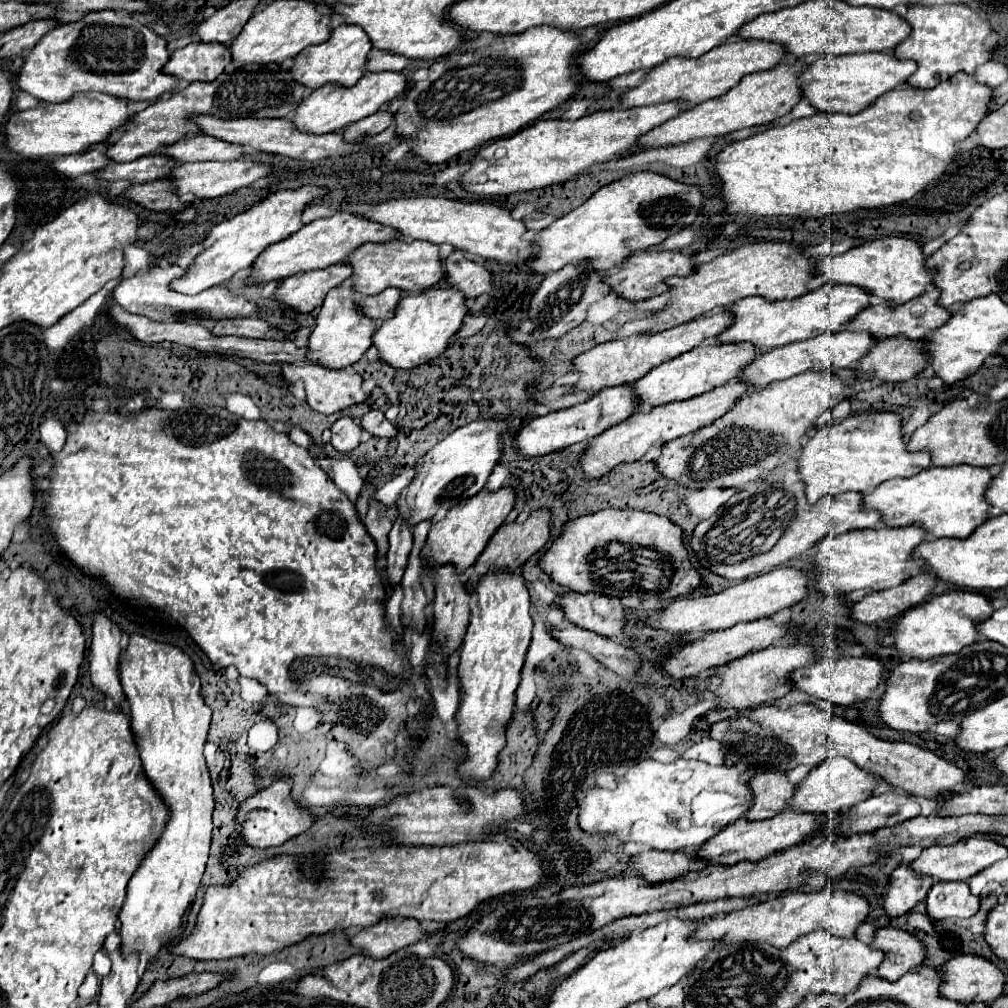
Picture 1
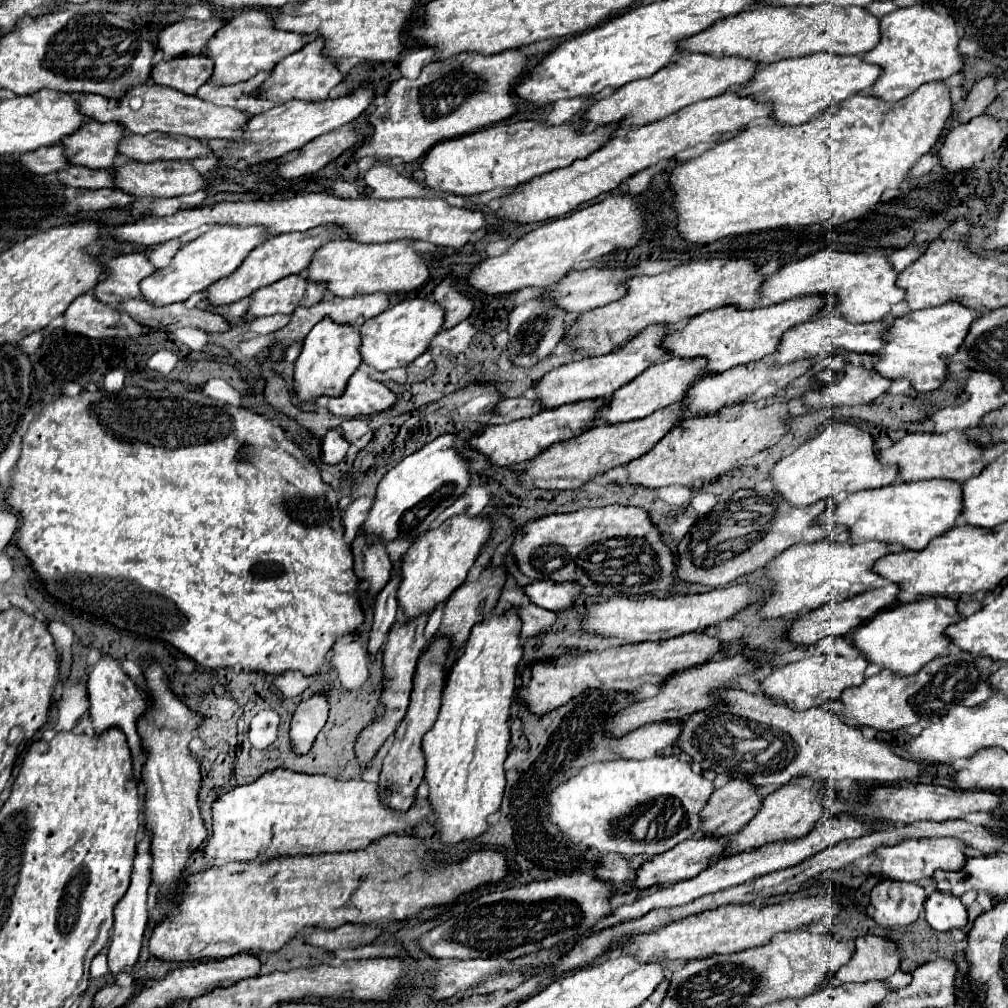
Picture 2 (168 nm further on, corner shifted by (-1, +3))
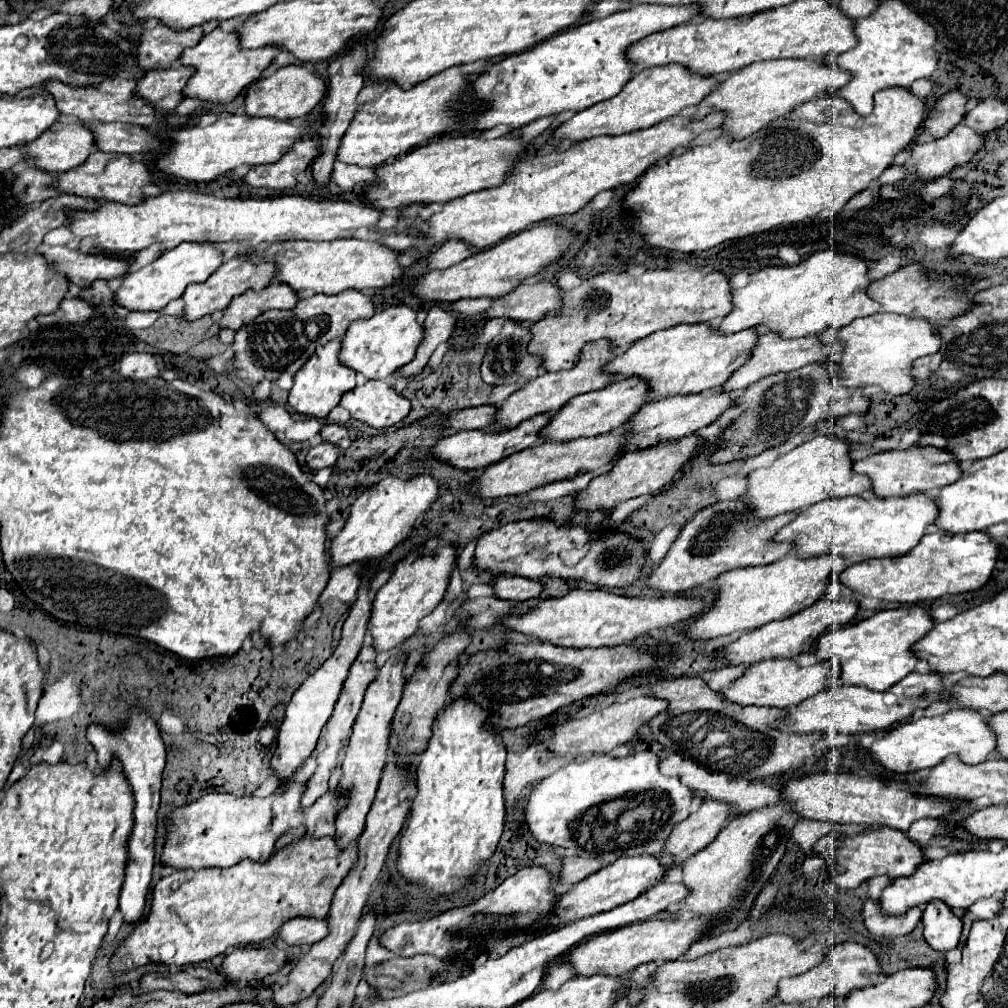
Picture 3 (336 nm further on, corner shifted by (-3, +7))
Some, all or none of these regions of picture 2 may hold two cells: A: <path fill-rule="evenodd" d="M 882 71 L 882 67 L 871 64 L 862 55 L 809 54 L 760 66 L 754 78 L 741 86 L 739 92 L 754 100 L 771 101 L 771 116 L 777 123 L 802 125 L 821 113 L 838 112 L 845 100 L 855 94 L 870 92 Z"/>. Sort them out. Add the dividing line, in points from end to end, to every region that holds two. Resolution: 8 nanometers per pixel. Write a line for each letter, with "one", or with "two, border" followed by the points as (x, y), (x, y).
A: one

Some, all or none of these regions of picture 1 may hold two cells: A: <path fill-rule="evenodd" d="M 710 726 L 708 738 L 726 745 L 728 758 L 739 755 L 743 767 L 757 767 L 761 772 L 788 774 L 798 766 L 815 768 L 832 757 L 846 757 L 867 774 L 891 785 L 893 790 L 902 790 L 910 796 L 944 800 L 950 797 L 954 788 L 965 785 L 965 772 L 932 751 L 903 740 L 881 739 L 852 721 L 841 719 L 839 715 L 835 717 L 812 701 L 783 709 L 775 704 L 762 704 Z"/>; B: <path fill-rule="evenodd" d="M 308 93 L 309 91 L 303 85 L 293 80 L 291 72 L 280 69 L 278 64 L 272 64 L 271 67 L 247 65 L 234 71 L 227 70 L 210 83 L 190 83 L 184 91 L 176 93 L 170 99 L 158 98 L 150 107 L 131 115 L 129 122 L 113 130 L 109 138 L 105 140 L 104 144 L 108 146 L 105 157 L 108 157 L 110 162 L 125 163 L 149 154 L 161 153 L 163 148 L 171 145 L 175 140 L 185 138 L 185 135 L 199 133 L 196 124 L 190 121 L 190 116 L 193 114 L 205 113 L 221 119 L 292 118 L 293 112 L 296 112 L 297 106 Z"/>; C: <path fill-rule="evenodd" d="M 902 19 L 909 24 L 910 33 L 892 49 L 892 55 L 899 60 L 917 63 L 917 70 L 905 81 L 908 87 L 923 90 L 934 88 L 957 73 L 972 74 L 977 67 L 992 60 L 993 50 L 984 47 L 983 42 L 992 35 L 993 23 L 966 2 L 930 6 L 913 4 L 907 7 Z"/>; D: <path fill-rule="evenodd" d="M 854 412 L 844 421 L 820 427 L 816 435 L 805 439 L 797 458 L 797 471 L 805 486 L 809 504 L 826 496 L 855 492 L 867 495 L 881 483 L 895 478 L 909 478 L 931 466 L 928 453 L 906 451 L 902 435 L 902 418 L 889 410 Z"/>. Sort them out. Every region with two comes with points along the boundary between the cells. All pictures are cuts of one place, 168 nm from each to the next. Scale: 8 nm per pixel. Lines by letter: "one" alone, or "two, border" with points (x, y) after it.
A: one
B: one
C: one
D: one

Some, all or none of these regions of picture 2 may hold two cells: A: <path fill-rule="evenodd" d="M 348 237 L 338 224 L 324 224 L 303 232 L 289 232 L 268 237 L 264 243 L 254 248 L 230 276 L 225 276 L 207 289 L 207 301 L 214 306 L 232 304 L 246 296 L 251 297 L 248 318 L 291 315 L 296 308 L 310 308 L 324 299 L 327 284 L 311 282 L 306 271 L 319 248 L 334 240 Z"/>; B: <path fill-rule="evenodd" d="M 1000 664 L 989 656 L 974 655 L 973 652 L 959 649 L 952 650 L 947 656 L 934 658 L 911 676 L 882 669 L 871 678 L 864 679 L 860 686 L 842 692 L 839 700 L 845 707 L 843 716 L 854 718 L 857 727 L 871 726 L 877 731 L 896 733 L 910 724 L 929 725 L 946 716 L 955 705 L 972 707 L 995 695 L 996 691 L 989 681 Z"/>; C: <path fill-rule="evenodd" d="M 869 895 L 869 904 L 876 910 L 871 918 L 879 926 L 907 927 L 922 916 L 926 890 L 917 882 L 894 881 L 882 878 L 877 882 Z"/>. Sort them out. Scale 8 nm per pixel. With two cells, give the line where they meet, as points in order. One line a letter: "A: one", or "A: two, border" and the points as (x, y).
A: two, border (305, 274), (291, 273), (285, 275), (268, 285), (259, 287), (251, 296)
B: one
C: one

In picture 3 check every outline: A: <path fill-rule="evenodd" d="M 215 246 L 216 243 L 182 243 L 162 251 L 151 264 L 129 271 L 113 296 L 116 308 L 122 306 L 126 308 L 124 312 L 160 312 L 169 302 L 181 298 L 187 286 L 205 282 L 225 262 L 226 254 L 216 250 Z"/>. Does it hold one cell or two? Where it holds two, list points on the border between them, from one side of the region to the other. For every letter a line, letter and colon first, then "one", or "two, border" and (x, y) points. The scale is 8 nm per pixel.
A: one

